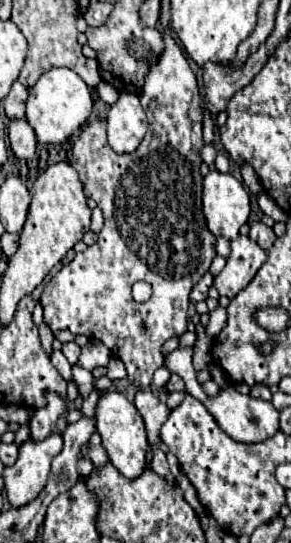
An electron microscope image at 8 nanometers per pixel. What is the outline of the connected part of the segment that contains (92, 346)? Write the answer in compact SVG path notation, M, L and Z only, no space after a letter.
M90 339L78 357L78 365L88 371L92 371L94 367L106 367L108 361L110 361L110 349L96 339Z

